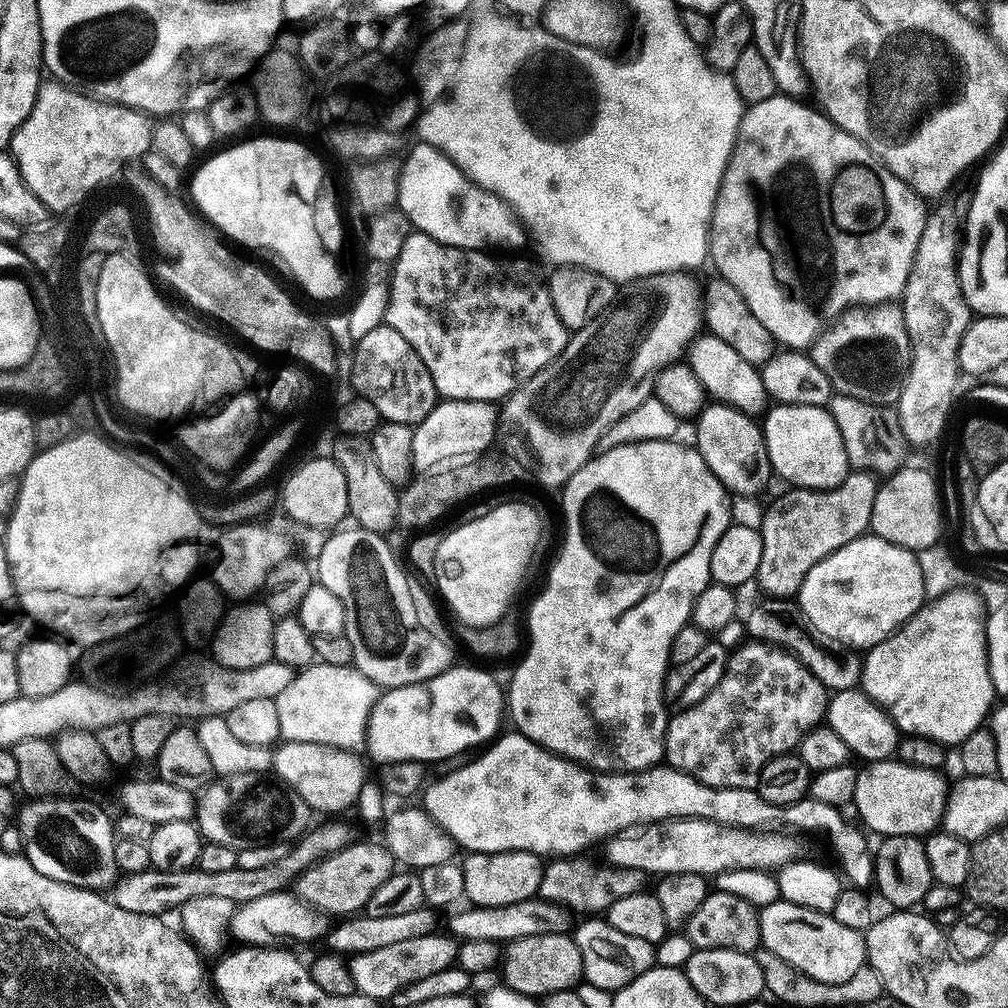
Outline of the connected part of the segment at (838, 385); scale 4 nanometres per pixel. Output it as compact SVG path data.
M892 302L853 307L820 333L810 355L839 395L868 400L871 404L895 405L904 389L908 367L912 365L903 307Z

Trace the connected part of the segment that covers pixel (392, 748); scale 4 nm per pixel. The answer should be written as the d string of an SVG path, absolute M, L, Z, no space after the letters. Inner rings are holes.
M453 666L424 684L381 691L369 720L368 748L380 762L444 760L475 744L487 745L501 731L500 715L505 712L502 684L490 673Z

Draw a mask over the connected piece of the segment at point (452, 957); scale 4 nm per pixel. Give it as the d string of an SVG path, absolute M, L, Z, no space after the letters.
M431 934L422 938L406 938L406 942L398 942L394 946L382 946L382 950L370 950L351 957L348 970L354 980L356 992L369 996L377 1002L391 1001L395 992L399 992L407 984L415 980L427 978L430 974L438 974L438 970L446 970L456 964L457 941L449 935Z

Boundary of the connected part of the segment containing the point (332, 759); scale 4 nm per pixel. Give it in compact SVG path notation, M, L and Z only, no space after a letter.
M290 740L281 743L273 751L271 771L291 791L301 796L307 802L309 809L316 811L317 808L320 812L340 812L343 808L351 809L360 791L366 787L364 764L356 756L359 755L352 750Z

